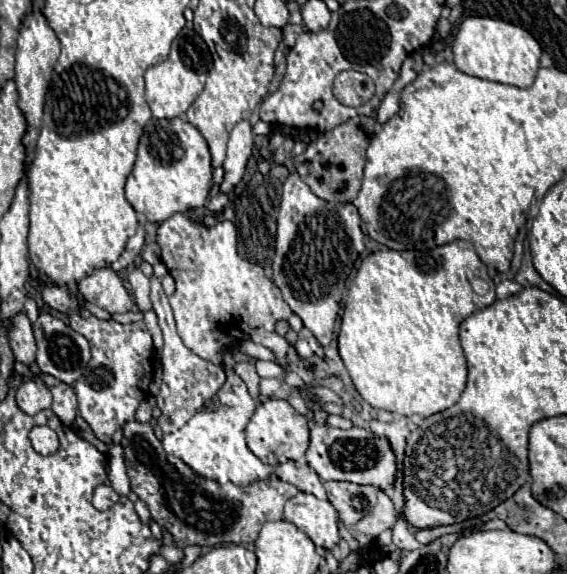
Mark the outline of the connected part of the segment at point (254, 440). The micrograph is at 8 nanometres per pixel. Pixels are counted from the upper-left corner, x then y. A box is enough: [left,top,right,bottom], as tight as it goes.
[245,397,309,475]

